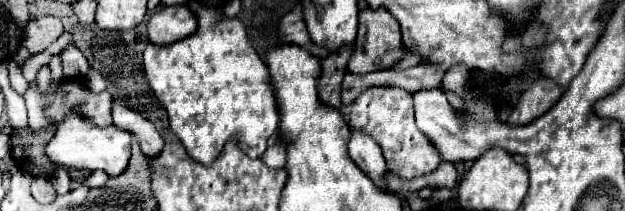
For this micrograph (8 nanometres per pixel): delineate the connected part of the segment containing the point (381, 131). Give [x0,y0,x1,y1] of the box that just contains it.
[349,87,441,179]

